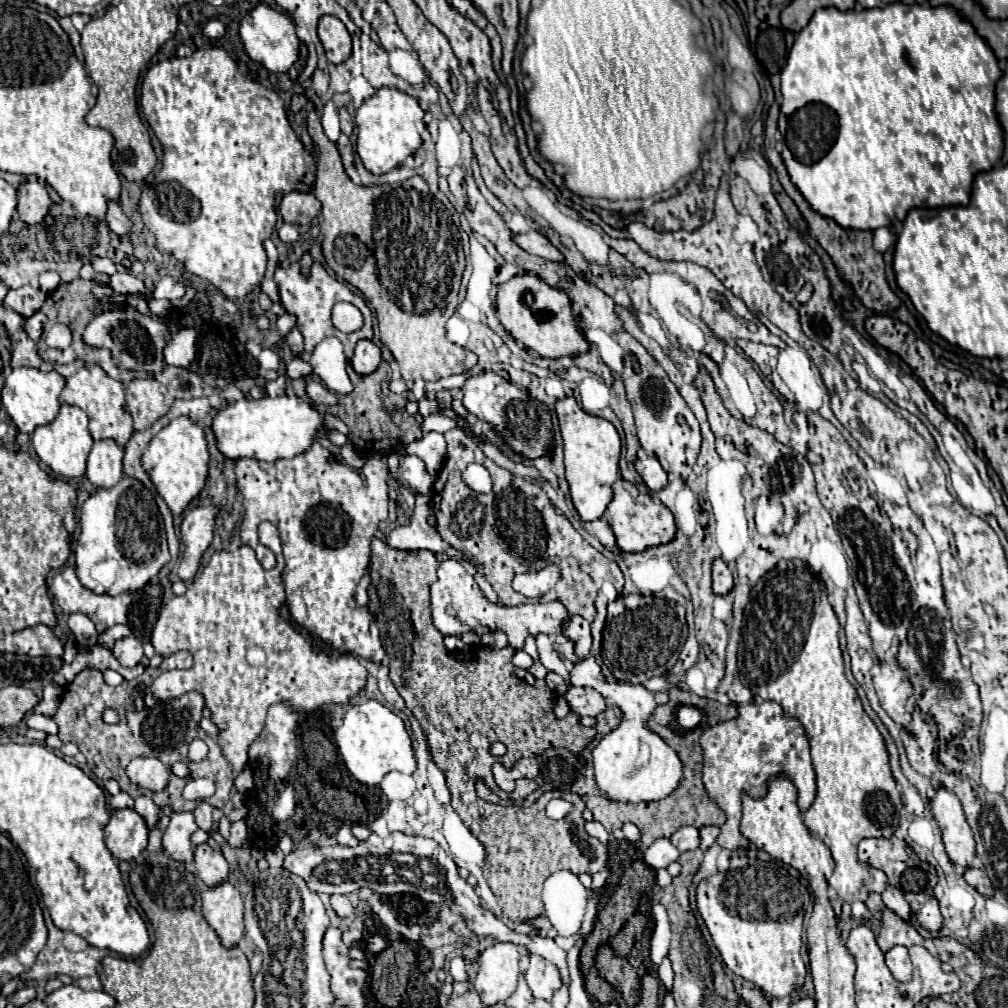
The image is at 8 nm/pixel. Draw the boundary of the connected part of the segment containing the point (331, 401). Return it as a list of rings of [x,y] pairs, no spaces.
[[[308,380],[306,394],[314,404],[324,404],[324,406],[336,406],[338,404],[338,398],[328,388],[324,388],[324,384],[320,384],[316,380]]]

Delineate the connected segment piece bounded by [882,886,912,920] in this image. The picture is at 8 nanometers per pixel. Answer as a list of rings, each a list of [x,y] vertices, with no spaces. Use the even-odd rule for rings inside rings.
[[[888,886],[882,892],[882,900],[884,900],[884,904],[886,904],[888,910],[892,910],[898,916],[902,916],[904,920],[910,920],[910,916],[912,916],[910,914],[910,906],[908,906],[904,894],[900,894],[900,890],[896,890],[894,886]]]

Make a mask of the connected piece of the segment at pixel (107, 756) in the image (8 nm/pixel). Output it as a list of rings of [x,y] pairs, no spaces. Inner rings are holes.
[[[84,670],[73,682],[64,688],[64,696],[62,702],[56,710],[56,714],[52,716],[54,722],[58,724],[58,736],[62,742],[76,742],[80,752],[86,756],[88,766],[92,768],[92,772],[102,778],[114,778],[118,782],[118,786],[128,792],[132,798],[138,796],[148,796],[154,800],[154,804],[158,804],[160,808],[172,808],[172,812],[186,812],[186,810],[194,810],[200,800],[188,802],[182,798],[182,790],[186,780],[170,774],[170,782],[162,792],[150,792],[150,790],[142,790],[140,786],[132,784],[126,776],[126,766],[132,758],[136,756],[156,756],[162,760],[162,764],[166,768],[170,768],[174,762],[186,762],[186,754],[188,754],[188,746],[192,740],[200,738],[208,744],[208,754],[202,762],[194,764],[190,762],[190,770],[192,776],[204,776],[210,778],[216,784],[216,798],[208,798],[208,804],[216,806],[216,808],[224,808],[224,804],[230,798],[230,790],[234,786],[234,770],[232,766],[228,766],[220,746],[206,736],[200,730],[200,718],[202,718],[202,708],[204,708],[204,698],[202,694],[196,692],[188,692],[182,694],[180,698],[174,700],[156,700],[152,698],[152,694],[148,692],[148,684],[144,684],[142,678],[134,678],[134,680],[122,682],[124,686],[109,686],[104,682],[103,673],[100,670]],[[116,701],[124,701],[122,706],[128,706],[128,710],[124,710],[120,724],[116,726],[108,726],[102,720],[102,710],[104,708],[114,708],[116,710]]]

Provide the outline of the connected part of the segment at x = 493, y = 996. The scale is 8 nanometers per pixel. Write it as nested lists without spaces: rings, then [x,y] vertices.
[[[494,942],[486,946],[478,960],[478,972],[472,988],[486,1006],[504,1002],[518,984],[518,950],[510,942]]]

